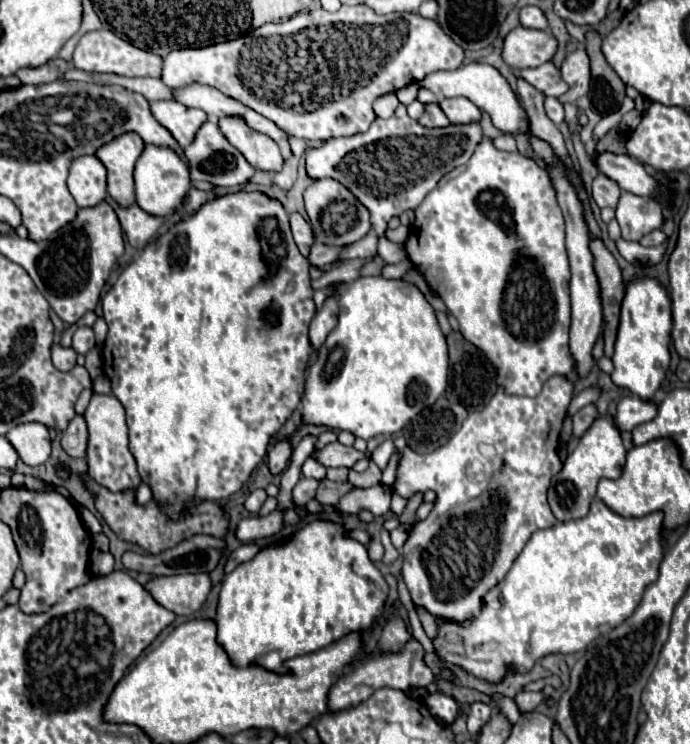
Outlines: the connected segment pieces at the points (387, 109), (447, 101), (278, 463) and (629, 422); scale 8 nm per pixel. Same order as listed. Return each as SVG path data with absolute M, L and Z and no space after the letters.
M384 94L374 102L374 112L378 118L390 118L394 114L394 110L398 108L398 98L394 94Z
M442 98L440 108L444 110L444 114L452 124L472 124L480 122L482 118L480 108L476 108L476 104L464 98Z
M290 438L278 440L270 450L268 450L268 466L274 474L280 474L286 466L288 460L292 456L292 446L290 446Z
M626 396L618 402L618 412L616 412L616 422L620 430L632 430L638 424L644 424L656 416L656 404L640 400L638 396Z

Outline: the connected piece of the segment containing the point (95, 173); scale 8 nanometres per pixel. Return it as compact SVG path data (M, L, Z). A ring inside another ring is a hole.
M80 156L70 166L68 188L80 208L96 206L106 198L106 168L96 156Z

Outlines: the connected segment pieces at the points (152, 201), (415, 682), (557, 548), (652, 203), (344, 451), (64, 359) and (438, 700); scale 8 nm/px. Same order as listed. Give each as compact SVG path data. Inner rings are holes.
M146 146L142 156L136 162L134 170L136 180L136 202L144 212L160 218L170 218L176 210L182 208L190 188L192 180L188 176L188 166L182 162L182 158L172 148L158 148L158 146Z
M410 640L406 644L406 648L400 654L390 654L390 656L374 656L364 664L356 664L354 670L350 670L346 676L342 676L336 684L332 684L332 688L328 690L328 712L342 712L344 708L354 708L356 704L368 700L368 696L372 696L374 690L378 688L398 688L398 690L406 690L406 688L424 688L432 682L432 672L424 662L424 654L422 654L422 646L416 640Z
M594 500L590 512L574 522L562 522L532 534L520 556L514 560L506 580L496 584L470 626L436 618L438 634L432 640L442 664L458 666L486 684L500 684L508 672L528 674L536 660L550 654L574 654L584 650L600 634L622 624L638 606L644 590L658 576L662 554L662 512L642 518L624 518L612 512L602 500Z
M622 192L620 196L616 220L622 228L624 240L640 240L642 236L660 228L664 222L662 208L654 198L636 196L630 192Z
M334 442L334 444L324 446L322 450L314 450L312 458L322 462L324 466L352 468L358 460L364 458L364 452L358 452L356 448L348 448L348 446L342 446L340 442Z
M54 344L52 362L60 372L70 372L76 366L76 352L72 348L62 348L60 344Z
M430 694L428 700L428 710L430 714L440 722L440 724L452 724L458 716L458 704L454 698L450 696L444 696L444 694Z

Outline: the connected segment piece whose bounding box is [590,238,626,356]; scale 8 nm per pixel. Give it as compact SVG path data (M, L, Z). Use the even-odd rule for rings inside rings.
M592 240L592 254L594 254L594 266L602 288L602 308L604 308L604 352L606 356L612 356L616 332L620 324L620 304L624 300L624 288L626 282L622 278L622 272L614 260L614 256L606 250L606 246L600 240Z

